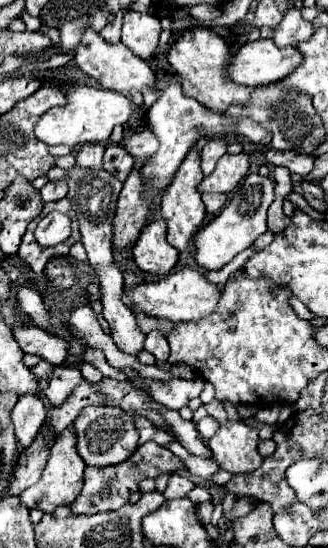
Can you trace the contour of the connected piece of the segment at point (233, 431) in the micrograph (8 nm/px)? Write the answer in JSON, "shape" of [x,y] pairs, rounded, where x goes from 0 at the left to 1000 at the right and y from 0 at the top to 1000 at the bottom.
{"shape":[[[698,766],[668,777],[662,792],[637,799],[631,814],[680,858],[704,865],[741,865],[790,854],[802,839],[784,825],[784,807],[784,781],[747,774],[741,766]]]}

